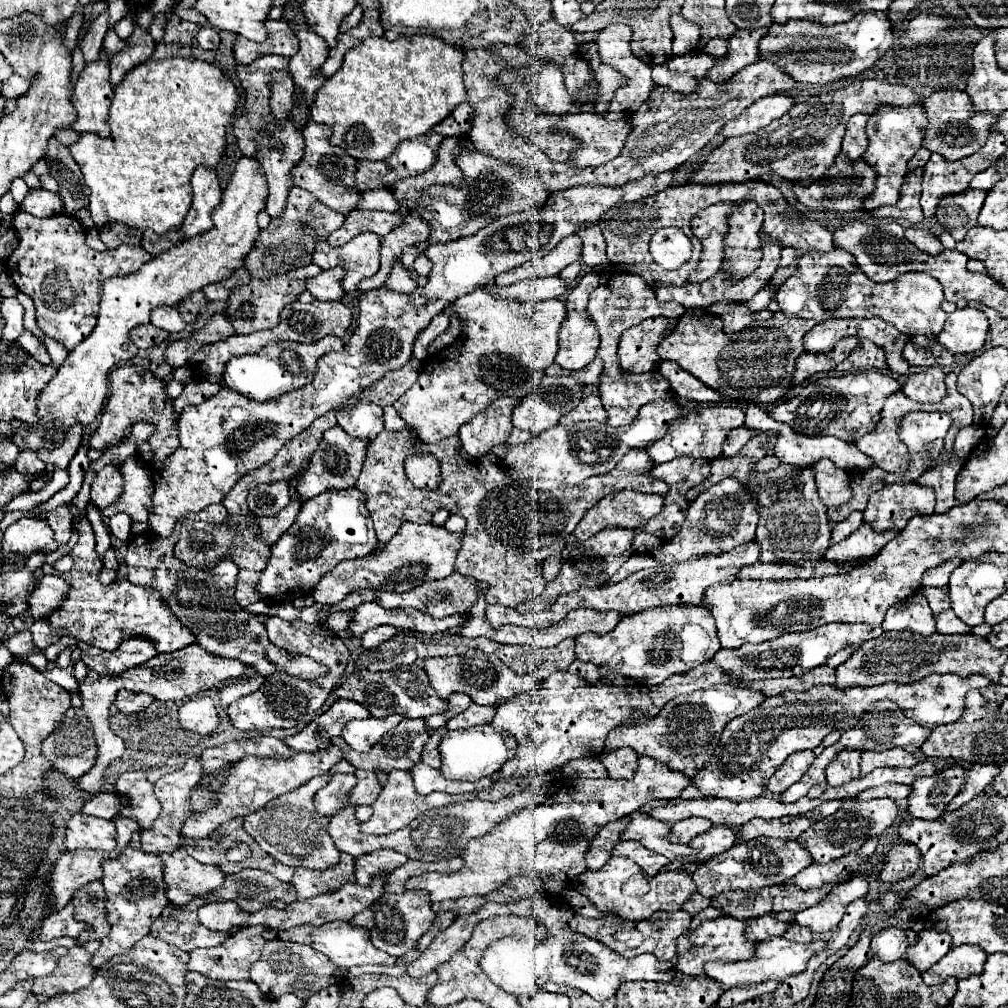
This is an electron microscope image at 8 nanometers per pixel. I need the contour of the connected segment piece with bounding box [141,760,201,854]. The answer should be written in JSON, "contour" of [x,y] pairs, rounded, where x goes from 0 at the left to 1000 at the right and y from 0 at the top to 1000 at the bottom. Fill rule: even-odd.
{"contour":[[[188,754],[180,764],[170,766],[154,776],[154,790],[158,792],[162,804],[160,804],[158,812],[152,815],[152,819],[148,823],[140,825],[140,843],[142,845],[162,847],[162,845],[174,845],[174,841],[180,839],[180,821],[189,806],[189,798],[188,798],[189,782],[197,774],[197,770],[199,770],[199,756]]]}

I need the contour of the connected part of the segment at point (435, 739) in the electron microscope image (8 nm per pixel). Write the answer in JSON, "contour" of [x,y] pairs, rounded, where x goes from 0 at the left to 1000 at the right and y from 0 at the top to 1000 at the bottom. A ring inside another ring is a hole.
{"contour":[[[434,722],[434,724],[428,728],[428,732],[426,732],[426,736],[422,738],[422,742],[420,742],[418,754],[420,754],[422,758],[426,758],[428,762],[436,762],[436,758],[438,758],[438,754],[436,754],[436,736],[438,736],[438,732],[441,730],[441,726],[443,726],[443,722]]]}

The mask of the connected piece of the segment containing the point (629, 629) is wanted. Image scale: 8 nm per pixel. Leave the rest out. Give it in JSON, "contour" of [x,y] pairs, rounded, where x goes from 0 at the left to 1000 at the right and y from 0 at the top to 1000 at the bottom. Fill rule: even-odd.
{"contour":[[[695,601],[644,603],[644,607],[636,607],[636,611],[618,613],[610,625],[598,631],[580,627],[570,633],[572,655],[592,661],[600,659],[642,681],[652,681],[672,667],[682,667],[691,659],[703,657],[713,643],[709,615],[705,607]]]}

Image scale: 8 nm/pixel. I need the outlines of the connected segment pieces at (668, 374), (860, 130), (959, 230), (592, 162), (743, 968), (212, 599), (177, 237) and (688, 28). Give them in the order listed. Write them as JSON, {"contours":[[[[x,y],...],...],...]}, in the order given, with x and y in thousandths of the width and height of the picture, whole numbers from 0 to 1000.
{"contours":[[[[658,357],[656,359],[656,365],[658,373],[662,377],[666,377],[668,381],[668,387],[672,389],[674,395],[684,395],[684,397],[691,397],[691,399],[699,399],[699,393],[711,393],[711,395],[705,395],[705,397],[715,397],[713,389],[707,389],[705,385],[697,383],[691,375],[688,375],[684,369],[676,367],[668,357]]],[[[848,113],[844,116],[844,121],[840,122],[838,134],[835,139],[834,148],[842,153],[842,157],[850,159],[856,155],[858,147],[861,145],[859,134],[859,124],[862,115],[858,113]]],[[[957,188],[949,194],[938,194],[930,206],[930,220],[943,230],[947,238],[955,238],[957,232],[969,224],[975,198],[975,188]]],[[[570,111],[570,113],[563,113],[559,115],[559,119],[555,121],[555,127],[561,131],[566,131],[570,137],[576,139],[576,145],[568,151],[568,155],[563,159],[564,165],[596,165],[608,157],[612,157],[620,145],[620,137],[626,133],[628,125],[626,119],[610,119],[604,121],[600,117],[592,117],[590,113],[580,113],[580,111]]],[[[763,929],[753,935],[753,938],[749,940],[749,948],[745,952],[733,952],[733,954],[707,952],[707,954],[699,956],[699,966],[703,970],[719,976],[721,980],[751,976],[751,974],[759,974],[765,970],[775,974],[775,972],[779,972],[779,968],[789,968],[791,964],[797,964],[801,960],[803,950],[809,948],[811,944],[814,944],[814,940],[818,940],[818,933],[805,933],[803,937],[795,937],[795,935],[785,935],[779,931]]],[[[146,524],[130,532],[126,540],[124,560],[126,560],[126,575],[130,579],[156,583],[162,595],[168,599],[168,603],[176,609],[176,613],[188,625],[191,625],[191,629],[195,631],[195,639],[199,639],[205,647],[211,647],[213,651],[227,651],[227,653],[239,655],[259,671],[285,667],[291,673],[313,675],[324,669],[324,663],[314,659],[311,653],[303,649],[285,647],[267,637],[263,619],[255,615],[255,609],[245,607],[233,595],[237,563],[227,554],[213,560],[209,567],[191,565],[172,552],[170,534],[162,534],[154,530],[150,524]]],[[[180,228],[176,230],[168,230],[168,234],[156,234],[154,230],[142,230],[142,246],[152,252],[152,254],[158,254],[160,250],[176,244],[180,240]]],[[[670,14],[666,16],[664,26],[668,30],[668,54],[670,56],[678,56],[678,54],[691,50],[693,32],[691,28],[688,28],[688,24],[680,24],[676,14]]]]}

